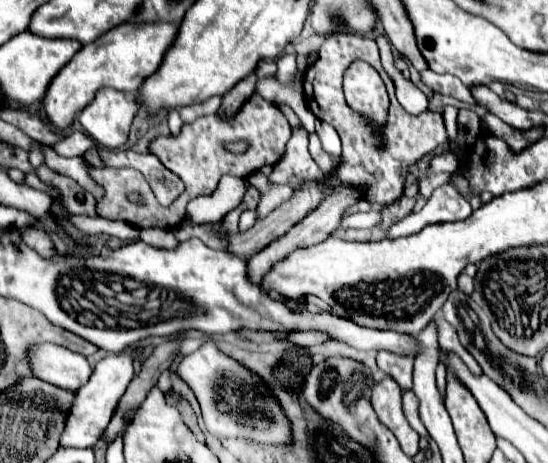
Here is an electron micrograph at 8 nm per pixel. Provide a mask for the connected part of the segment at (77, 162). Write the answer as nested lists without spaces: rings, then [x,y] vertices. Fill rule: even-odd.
[[[41,145],[41,149],[43,149],[43,155],[45,155],[45,163],[49,167],[53,167],[55,171],[59,171],[59,173],[71,177],[71,179],[77,179],[79,185],[83,185],[95,199],[103,197],[103,187],[95,185],[95,179],[89,175],[89,167],[85,165],[83,157],[61,157],[49,145]]]

